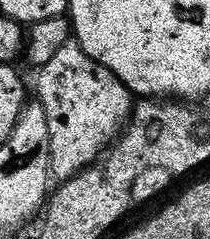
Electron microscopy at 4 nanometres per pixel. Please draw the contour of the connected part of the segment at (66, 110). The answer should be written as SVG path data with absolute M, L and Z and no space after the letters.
M75 41L57 49L54 57L50 57L50 61L46 61L46 65L38 68L35 74L34 99L41 103L46 113L49 130L51 174L55 178L57 175L60 181L71 179L95 164L105 148L121 134L126 120L131 116L134 96L117 75L94 61L94 57L87 55Z

